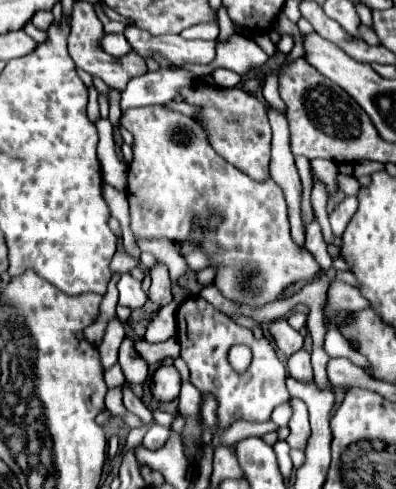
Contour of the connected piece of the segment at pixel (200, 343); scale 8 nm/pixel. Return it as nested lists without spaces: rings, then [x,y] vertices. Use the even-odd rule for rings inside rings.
[[[190,296],[178,308],[178,330],[176,338],[182,348],[182,358],[190,368],[190,382],[204,394],[214,394],[218,402],[218,424],[216,432],[224,432],[236,420],[248,422],[268,422],[276,406],[290,398],[286,390],[286,366],[280,362],[276,346],[268,336],[260,340],[238,324],[234,324],[226,314],[218,312],[200,296]],[[234,344],[246,344],[252,350],[252,368],[236,372],[228,362],[228,350]]]

